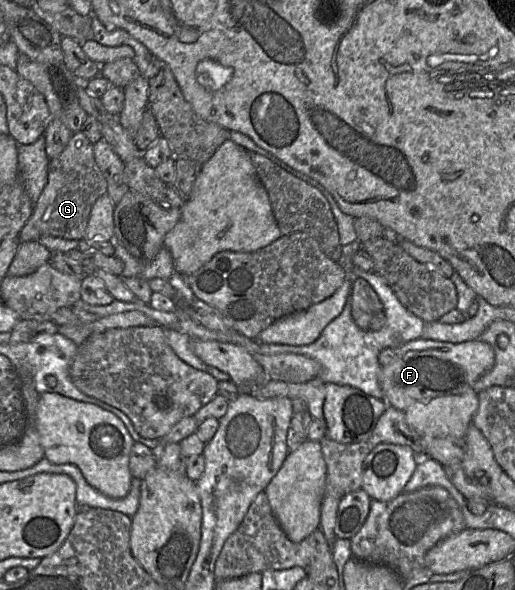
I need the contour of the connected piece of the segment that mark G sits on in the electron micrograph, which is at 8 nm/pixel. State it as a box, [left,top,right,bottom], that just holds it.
[19,131,107,242]

